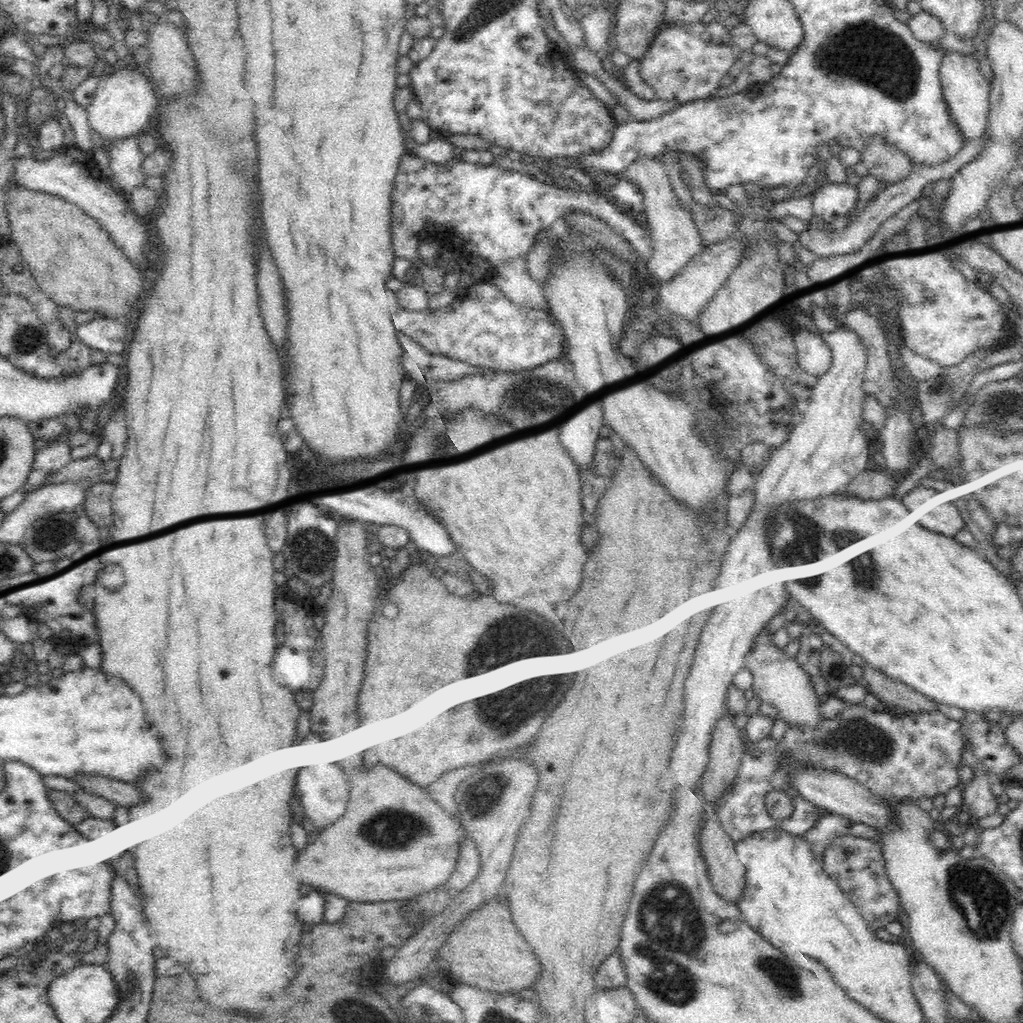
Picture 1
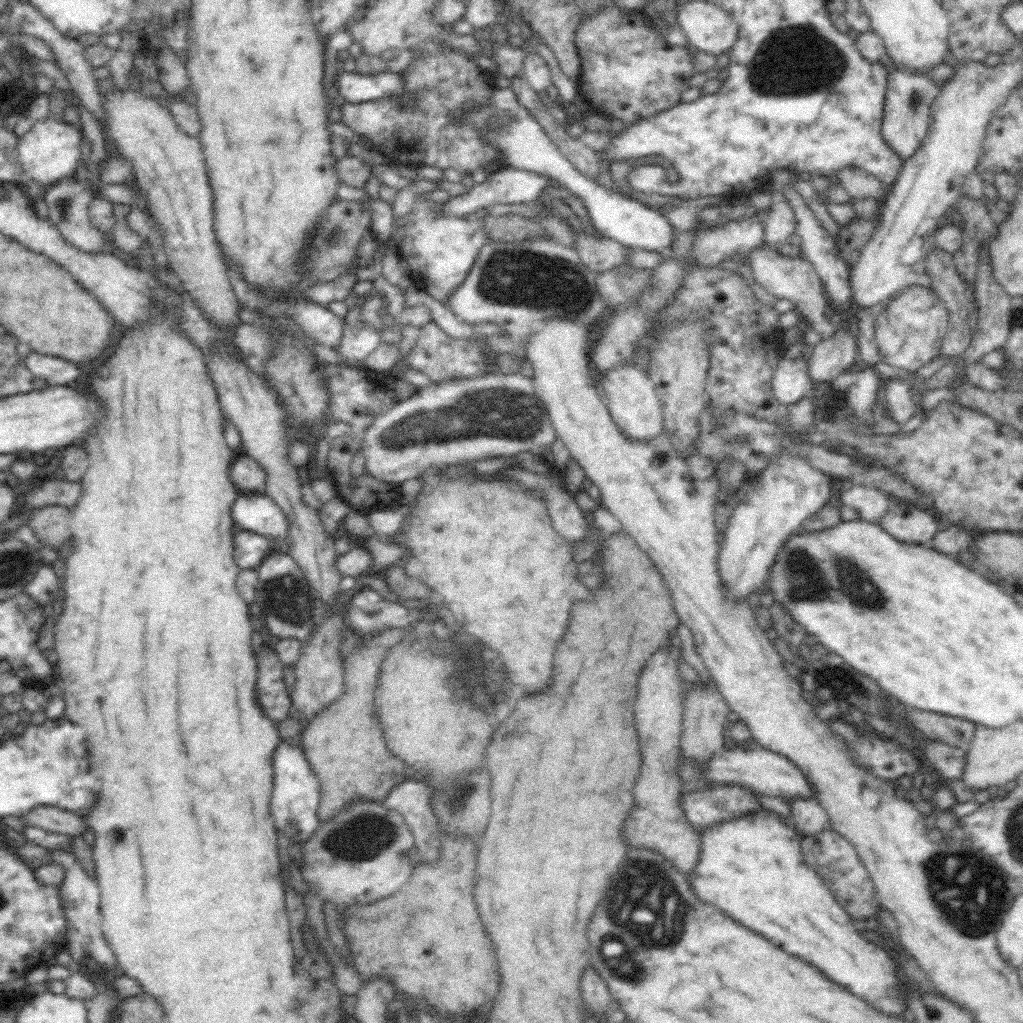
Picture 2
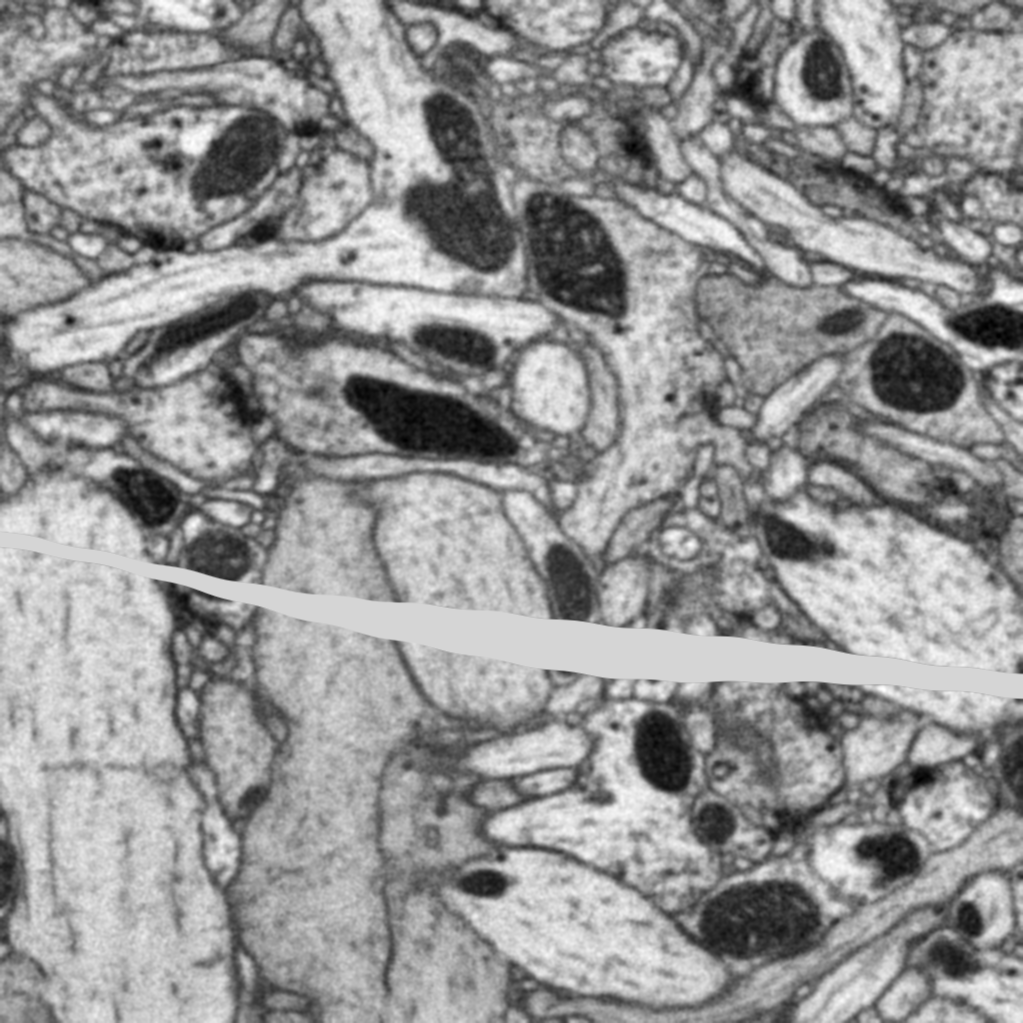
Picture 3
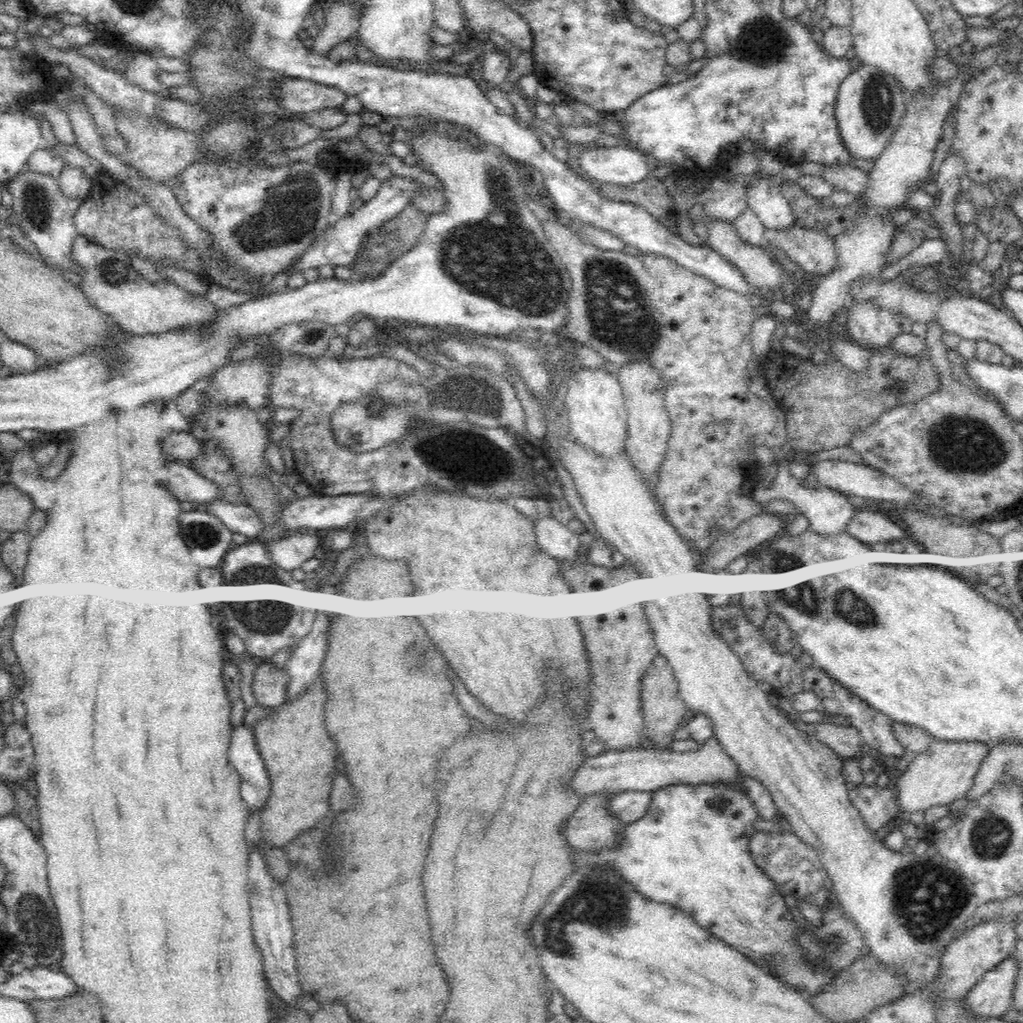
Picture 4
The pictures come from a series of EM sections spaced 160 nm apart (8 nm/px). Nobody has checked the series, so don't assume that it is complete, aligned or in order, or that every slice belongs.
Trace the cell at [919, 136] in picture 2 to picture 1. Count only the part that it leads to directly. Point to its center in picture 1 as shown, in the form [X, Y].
[964, 88]

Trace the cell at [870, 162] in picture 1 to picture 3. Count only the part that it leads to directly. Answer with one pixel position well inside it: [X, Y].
[824, 142]

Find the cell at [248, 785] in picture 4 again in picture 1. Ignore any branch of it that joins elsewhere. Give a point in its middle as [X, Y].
[322, 784]

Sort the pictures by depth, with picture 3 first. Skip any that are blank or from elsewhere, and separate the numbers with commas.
3, 4, 2, 1

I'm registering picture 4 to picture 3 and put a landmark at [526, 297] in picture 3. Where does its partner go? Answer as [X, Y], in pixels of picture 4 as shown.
[574, 348]

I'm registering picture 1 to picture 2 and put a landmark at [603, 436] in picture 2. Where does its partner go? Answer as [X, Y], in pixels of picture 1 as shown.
[629, 396]

